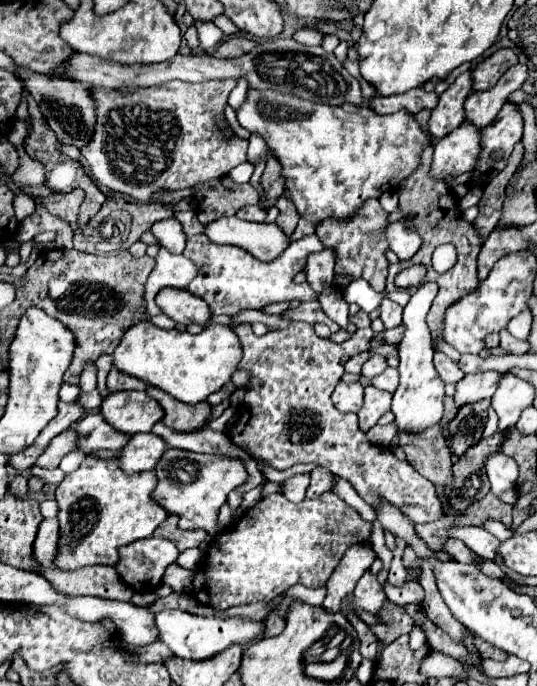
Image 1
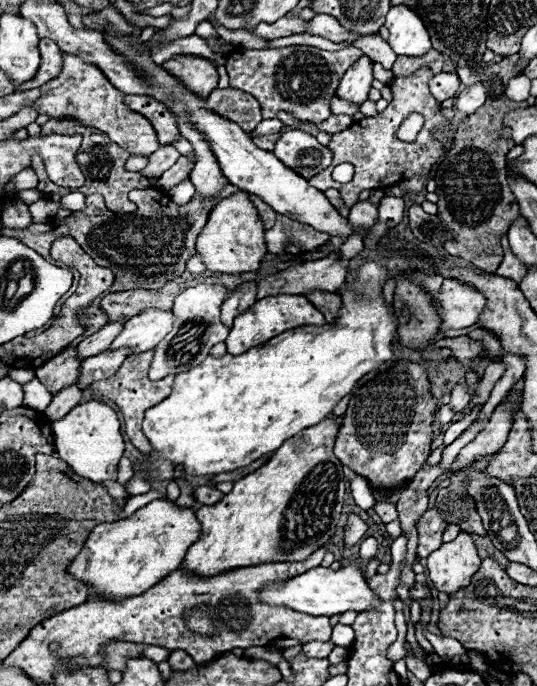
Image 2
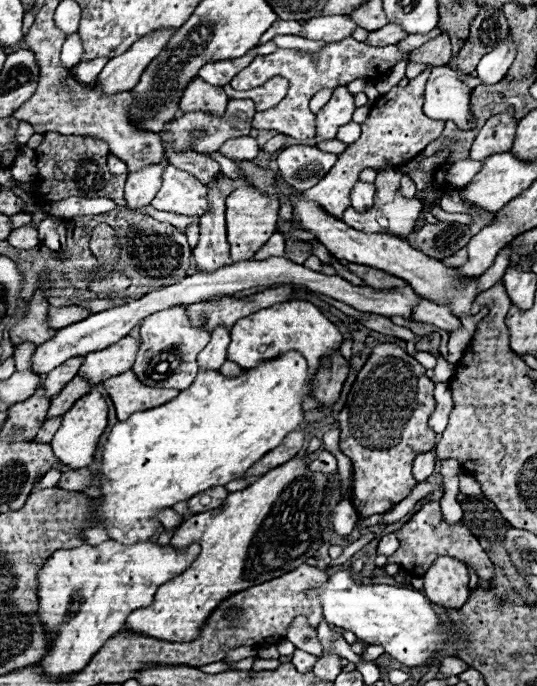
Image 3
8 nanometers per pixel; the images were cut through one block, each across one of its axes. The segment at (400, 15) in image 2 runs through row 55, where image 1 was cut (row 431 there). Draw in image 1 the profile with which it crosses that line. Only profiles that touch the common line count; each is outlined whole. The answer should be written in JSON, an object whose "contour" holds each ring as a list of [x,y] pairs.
{"contour":[[[422,284],[416,294],[412,294],[410,302],[404,308],[404,324],[406,332],[400,342],[400,384],[392,398],[392,414],[396,416],[394,424],[398,434],[420,434],[426,428],[434,426],[442,418],[444,410],[444,380],[440,380],[438,372],[432,366],[434,346],[430,338],[430,330],[426,326],[426,314],[430,310],[430,304],[438,292],[436,284]]]}

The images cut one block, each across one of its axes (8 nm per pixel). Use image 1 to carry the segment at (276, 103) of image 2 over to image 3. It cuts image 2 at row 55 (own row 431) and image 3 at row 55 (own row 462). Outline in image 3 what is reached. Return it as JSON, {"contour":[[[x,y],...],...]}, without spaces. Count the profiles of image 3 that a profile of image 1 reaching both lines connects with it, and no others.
{"contour":[[[346,38],[340,42],[328,44],[320,52],[312,52],[312,56],[304,54],[298,56],[296,50],[282,50],[278,48],[274,54],[268,56],[256,56],[248,68],[244,68],[240,74],[234,76],[230,82],[236,90],[250,90],[256,86],[262,86],[266,80],[272,76],[284,76],[290,80],[290,90],[286,98],[276,106],[266,112],[258,112],[254,116],[254,128],[258,130],[274,130],[278,134],[288,134],[296,140],[308,140],[314,136],[316,126],[314,126],[314,114],[308,108],[310,98],[320,90],[320,88],[336,88],[344,86],[356,78],[380,78],[388,70],[392,70],[400,60],[408,60],[410,52],[400,52],[398,46],[384,46],[384,48],[374,48],[364,42],[358,42],[354,38]]]}

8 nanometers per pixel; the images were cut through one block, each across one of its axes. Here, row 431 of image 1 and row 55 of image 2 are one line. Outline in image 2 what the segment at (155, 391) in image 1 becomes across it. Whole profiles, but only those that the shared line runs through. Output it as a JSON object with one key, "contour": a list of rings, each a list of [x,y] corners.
{"contour":[[[180,54],[170,58],[162,64],[172,76],[176,76],[180,82],[190,86],[192,92],[200,94],[200,98],[206,98],[216,86],[218,86],[218,72],[214,62],[192,56],[192,54]]]}

